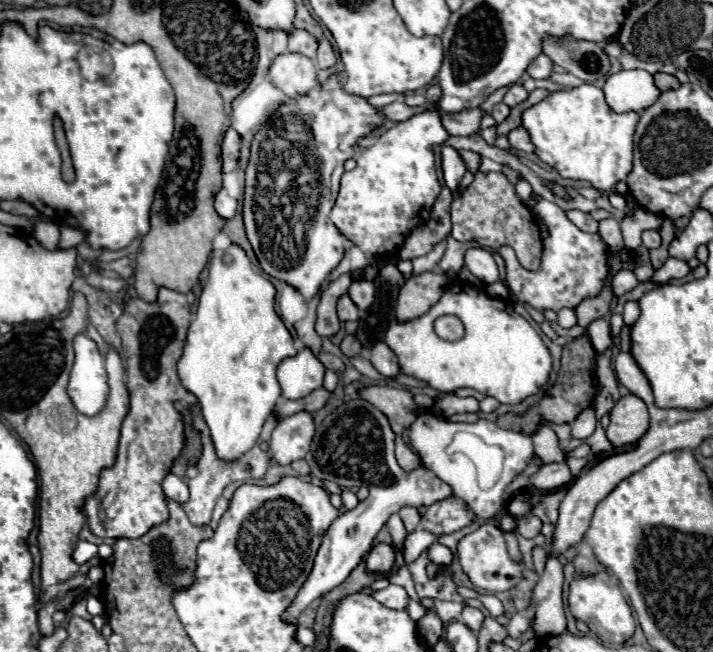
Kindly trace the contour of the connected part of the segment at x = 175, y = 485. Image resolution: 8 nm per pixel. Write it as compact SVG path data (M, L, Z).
M172 473L164 479L162 489L164 489L164 495L168 499L172 499L172 501L176 501L180 505L184 505L188 501L188 485L186 485L186 481L176 477L176 475L172 475Z

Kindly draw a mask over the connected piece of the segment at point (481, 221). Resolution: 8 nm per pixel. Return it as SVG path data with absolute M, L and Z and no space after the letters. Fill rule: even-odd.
M478 171L472 185L452 201L452 237L458 241L478 241L480 245L492 247L492 251L498 251L502 245L510 245L516 251L516 257L524 269L540 269L540 229L534 221L532 211L518 199L514 185L504 173Z

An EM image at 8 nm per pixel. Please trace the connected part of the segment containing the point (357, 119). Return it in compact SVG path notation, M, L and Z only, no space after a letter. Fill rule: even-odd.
M334 73L312 93L282 103L254 135L250 161L246 167L246 193L242 209L246 235L262 269L274 279L296 287L306 299L312 299L318 293L320 285L342 261L344 253L354 247L350 239L340 235L340 229L330 221L328 215L340 191L340 177L344 173L346 159L354 157L358 141L370 135L384 121L386 119L380 119L380 107L372 105L364 97L346 93L344 75Z

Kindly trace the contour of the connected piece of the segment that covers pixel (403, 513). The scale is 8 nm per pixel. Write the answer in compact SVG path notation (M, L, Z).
M411 506L403 507L399 511L399 515L409 533L416 529L421 519L418 509Z

